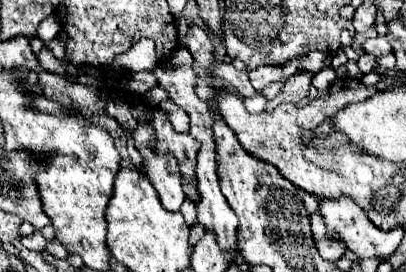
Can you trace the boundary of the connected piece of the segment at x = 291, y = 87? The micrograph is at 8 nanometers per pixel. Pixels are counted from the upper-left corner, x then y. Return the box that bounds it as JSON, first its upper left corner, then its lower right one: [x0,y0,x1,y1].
[265,71,313,111]

